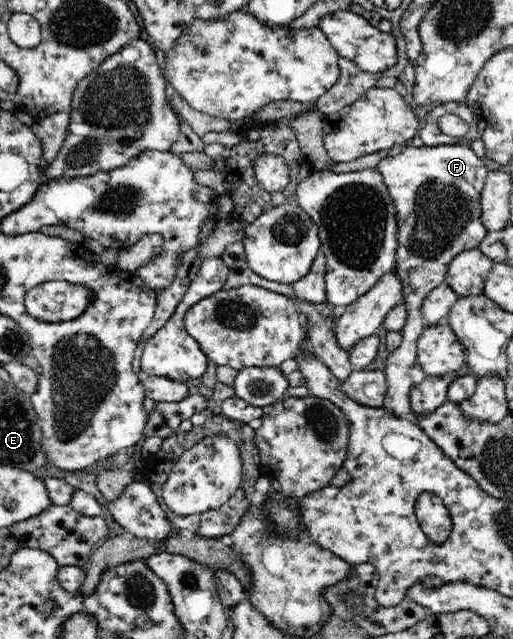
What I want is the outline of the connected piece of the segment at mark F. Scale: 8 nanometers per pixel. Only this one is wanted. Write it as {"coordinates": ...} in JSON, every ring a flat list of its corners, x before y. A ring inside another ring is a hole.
{"coordinates":[[439,143,436,146,426,146,423,145,421,147,407,147,403,152,396,156,385,157,378,164,377,169,384,177,384,181,386,182,389,192,391,192,391,196,394,199,394,203,396,203,396,208,399,210,398,214,398,248,397,248,397,256,396,256,396,264,395,269,393,270,398,278,401,280,402,285,402,294,403,294,403,305,406,309,406,320,404,326,401,328,401,333,403,334,404,340,401,342,401,345,398,346,397,349,394,349,393,352,390,352,390,356,388,356,388,361,385,366,385,377,387,380,387,394,383,403,382,408,386,410,386,412,390,412,393,416,397,418,410,418,412,415,412,410,410,407,410,390,412,390,412,380,410,379,410,370,414,368,414,365,417,360,417,342,420,338,420,335,424,332,424,317,421,313,422,304,424,302,424,298,426,298,426,294,430,292,430,290,434,290,436,286,440,286,442,282,445,280,445,274,447,273,450,261,454,258,459,251,462,250,470,250,472,247,480,247,481,242,484,240,487,228,483,225,481,219,481,191,483,190,483,183,485,182,485,178,487,177,487,172,489,171,491,164,482,157,478,157,476,153,469,147,468,143]]}

